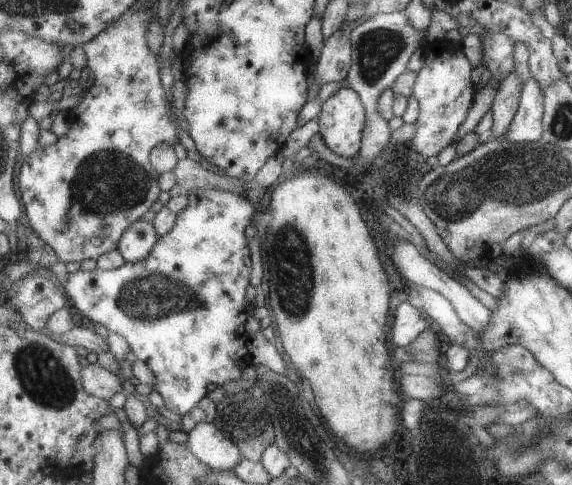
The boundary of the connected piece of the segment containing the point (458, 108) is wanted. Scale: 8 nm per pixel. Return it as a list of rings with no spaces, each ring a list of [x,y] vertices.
[[[450,41],[426,43],[422,48],[423,67],[413,84],[413,96],[419,104],[419,115],[413,125],[415,152],[424,159],[437,154],[455,139],[455,133],[465,121],[466,112],[472,105],[473,88],[470,72],[472,67],[460,47]]]

